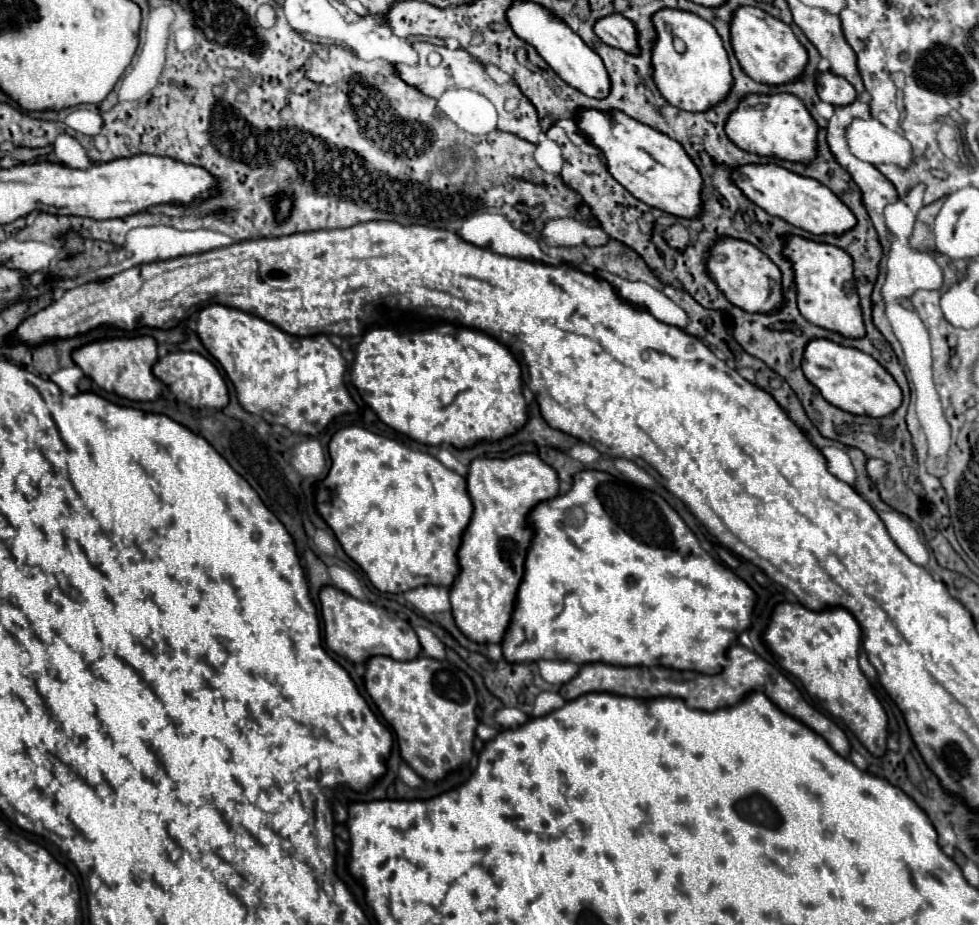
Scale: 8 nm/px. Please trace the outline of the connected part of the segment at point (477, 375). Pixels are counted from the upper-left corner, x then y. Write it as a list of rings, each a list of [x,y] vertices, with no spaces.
[[[416,323],[412,327],[378,327],[378,329],[368,329],[362,337],[362,343],[356,347],[356,359],[352,365],[352,383],[360,391],[362,399],[376,411],[376,415],[392,429],[396,429],[402,435],[408,435],[410,439],[424,443],[424,445],[454,445],[456,449],[468,449],[474,447],[480,441],[500,441],[508,435],[514,435],[518,429],[522,429],[528,421],[528,403],[522,395],[522,371],[516,361],[516,357],[498,341],[492,337],[486,337],[484,333],[478,333],[474,329],[458,329],[454,325],[438,323],[438,325],[426,325],[426,323]]]

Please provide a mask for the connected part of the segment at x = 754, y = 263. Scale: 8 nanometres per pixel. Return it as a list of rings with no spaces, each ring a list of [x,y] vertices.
[[[720,239],[710,253],[708,273],[722,289],[726,299],[748,313],[774,313],[782,307],[782,273],[776,263],[760,249],[738,239]]]

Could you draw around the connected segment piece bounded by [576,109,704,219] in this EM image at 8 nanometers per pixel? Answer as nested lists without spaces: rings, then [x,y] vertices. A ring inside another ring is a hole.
[[[582,111],[576,123],[588,135],[590,143],[604,155],[612,177],[636,199],[674,217],[694,219],[702,213],[702,175],[678,141],[648,125],[642,125],[640,121],[634,121],[622,111]]]

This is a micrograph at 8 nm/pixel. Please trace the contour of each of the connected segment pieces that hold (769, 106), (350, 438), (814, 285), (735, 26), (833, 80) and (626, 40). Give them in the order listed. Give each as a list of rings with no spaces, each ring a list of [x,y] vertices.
[[[788,93],[748,95],[730,115],[726,135],[744,151],[792,163],[812,163],[818,155],[818,125],[802,101]]]
[[[362,427],[340,429],[330,445],[332,467],[316,487],[316,509],[332,527],[342,549],[354,559],[372,585],[386,593],[404,593],[420,585],[440,585],[450,589],[458,577],[458,547],[472,517],[472,501],[466,479],[427,452],[415,451],[398,441],[374,435]]]
[[[788,237],[784,253],[794,265],[800,313],[810,323],[822,329],[836,331],[850,339],[864,337],[866,329],[864,329],[864,319],[860,309],[860,297],[856,293],[856,283],[854,283],[852,257],[834,245],[814,243],[802,237]]]
[[[742,7],[734,13],[732,21],[732,45],[734,53],[748,77],[758,83],[776,87],[784,83],[794,83],[802,77],[804,67],[808,65],[808,51],[796,39],[792,29],[780,19],[764,13],[758,7]]]
[[[832,71],[818,75],[818,95],[824,103],[830,103],[834,107],[850,105],[856,99],[854,87],[844,77],[834,75]]]
[[[614,13],[610,17],[604,17],[596,23],[594,27],[596,35],[610,47],[622,49],[630,55],[638,55],[640,47],[638,47],[638,31],[634,27],[634,23],[626,17],[622,17],[620,13]]]

